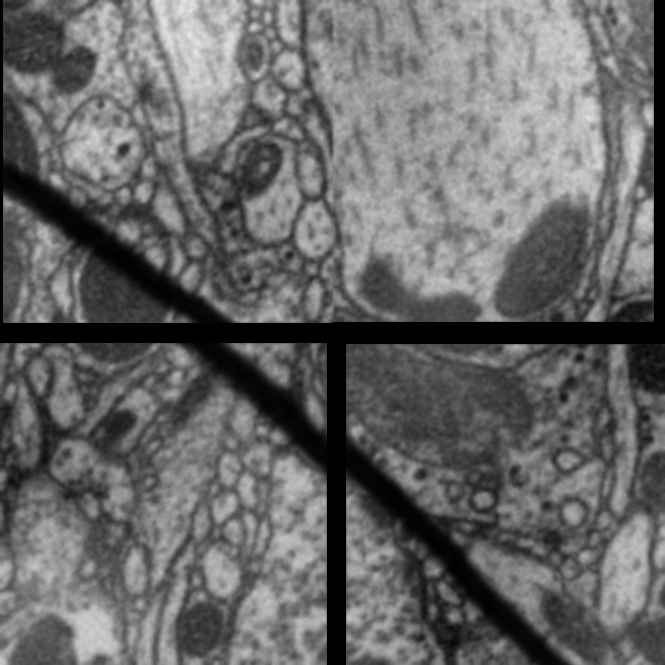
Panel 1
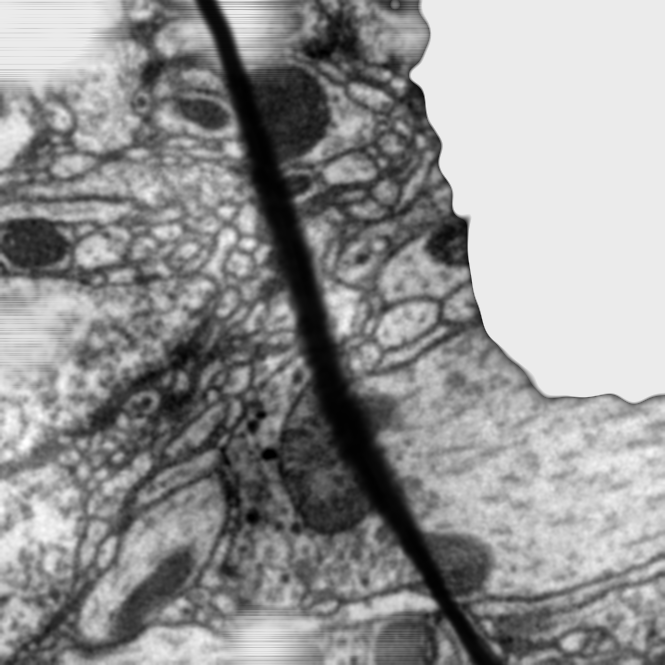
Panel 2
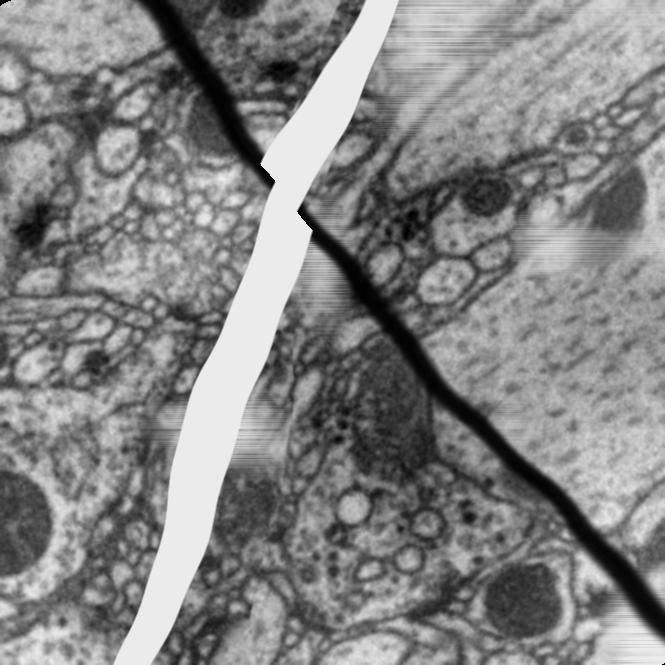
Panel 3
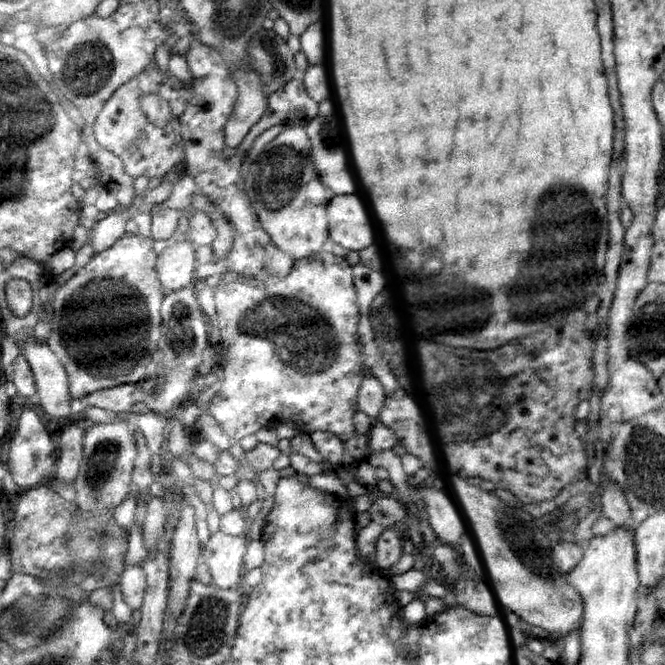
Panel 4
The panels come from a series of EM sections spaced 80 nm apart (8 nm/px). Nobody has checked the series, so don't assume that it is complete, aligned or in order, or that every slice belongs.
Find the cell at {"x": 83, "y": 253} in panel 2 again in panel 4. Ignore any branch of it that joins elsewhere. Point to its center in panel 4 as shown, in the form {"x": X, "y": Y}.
{"x": 225, "y": 553}

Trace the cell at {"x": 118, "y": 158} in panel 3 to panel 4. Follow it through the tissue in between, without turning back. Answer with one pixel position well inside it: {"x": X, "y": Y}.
{"x": 51, "y": 379}

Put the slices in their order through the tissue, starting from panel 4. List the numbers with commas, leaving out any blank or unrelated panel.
4, 2, 1, 3

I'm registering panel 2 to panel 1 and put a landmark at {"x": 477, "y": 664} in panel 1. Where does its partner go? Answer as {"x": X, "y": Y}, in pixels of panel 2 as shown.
{"x": 21, "y": 498}

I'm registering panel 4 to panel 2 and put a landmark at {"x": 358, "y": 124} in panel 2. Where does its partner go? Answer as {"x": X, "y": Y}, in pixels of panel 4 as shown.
{"x": 134, "y": 247}

